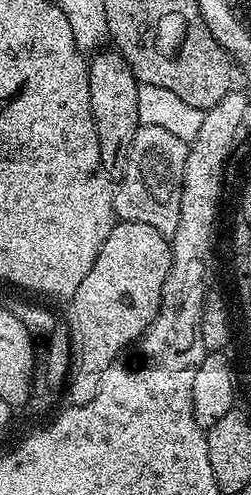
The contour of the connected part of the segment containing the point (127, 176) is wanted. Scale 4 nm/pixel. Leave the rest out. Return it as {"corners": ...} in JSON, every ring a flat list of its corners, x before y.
{"corners":[[139,126,124,154,124,171,114,186,114,212,121,222,150,224,165,236,178,228,178,208,182,208,182,176,189,143,166,132,166,128]]}

